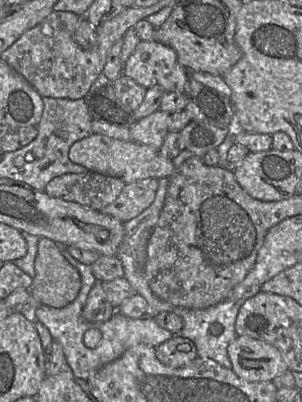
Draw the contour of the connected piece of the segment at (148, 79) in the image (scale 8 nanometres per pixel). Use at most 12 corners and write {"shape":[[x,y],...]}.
{"shape":[[141,40],[123,75],[185,93],[189,74],[175,49]]}

